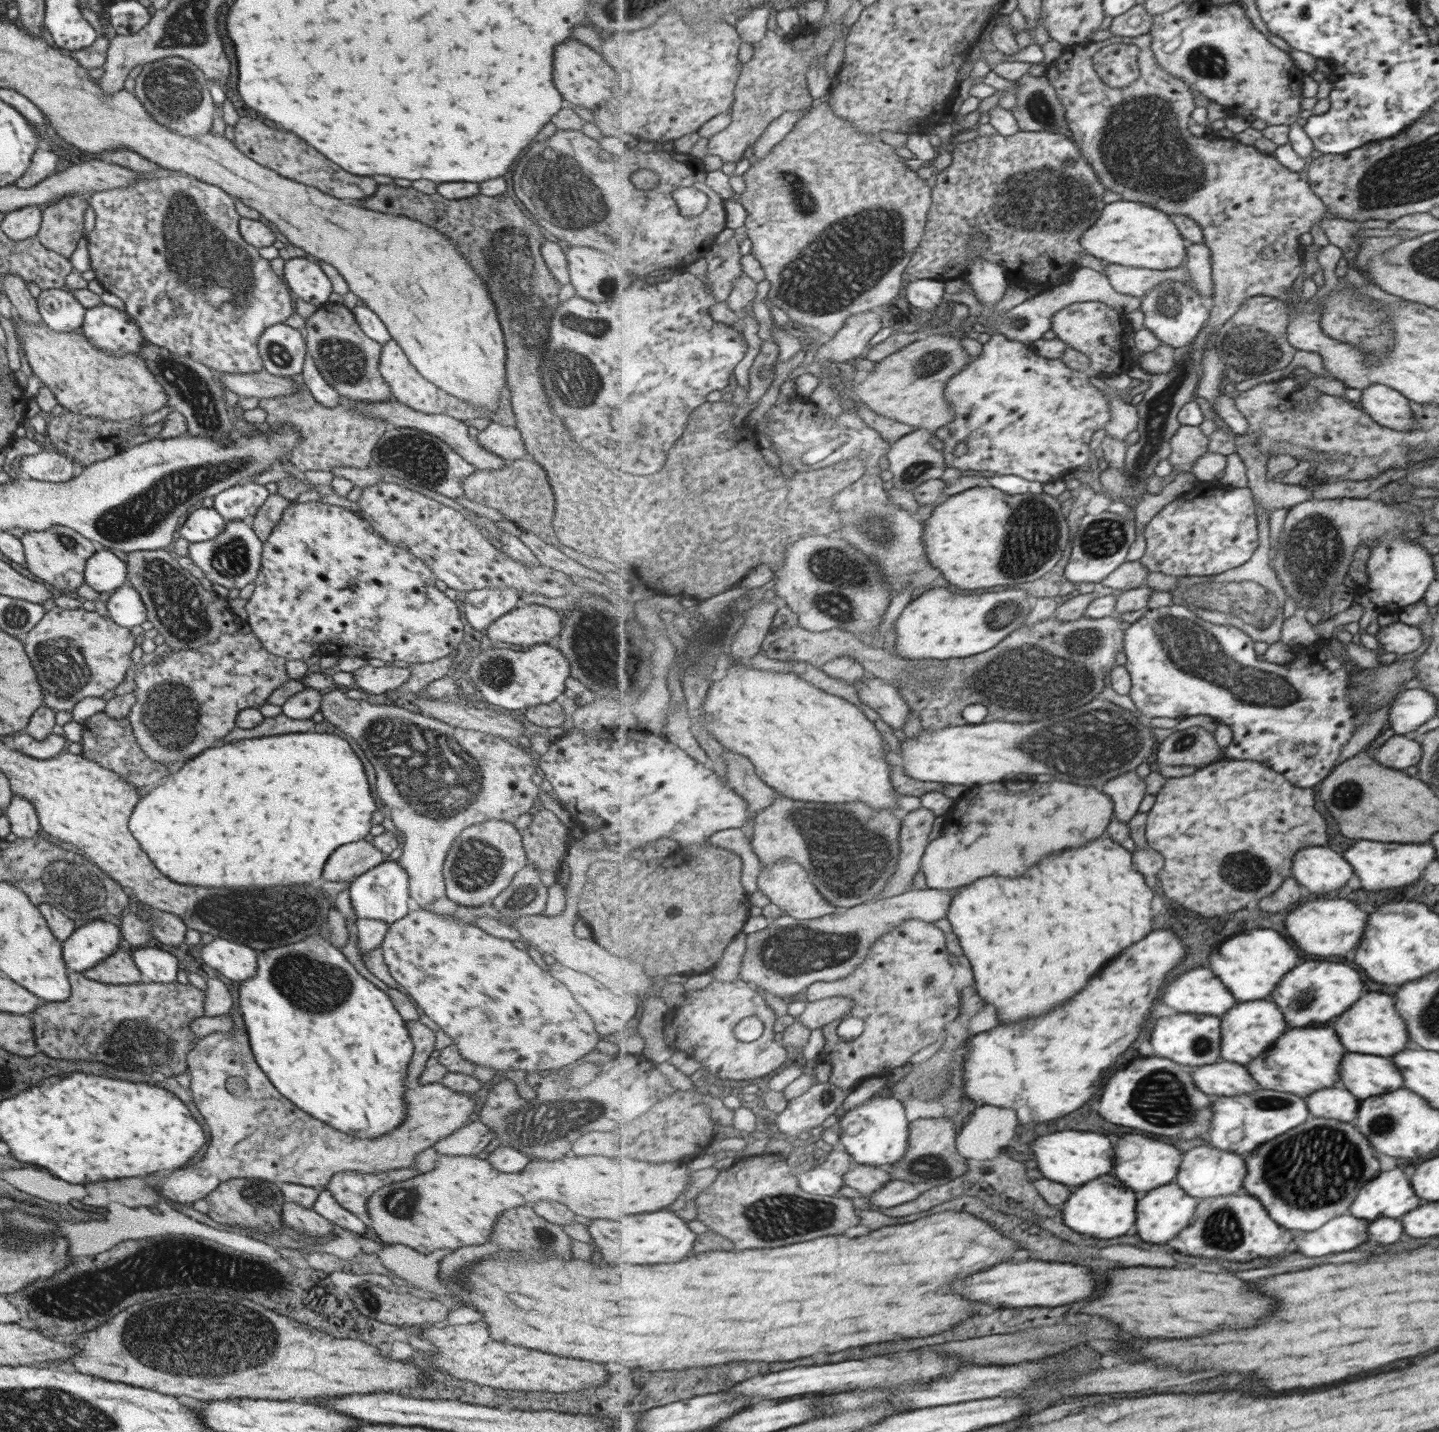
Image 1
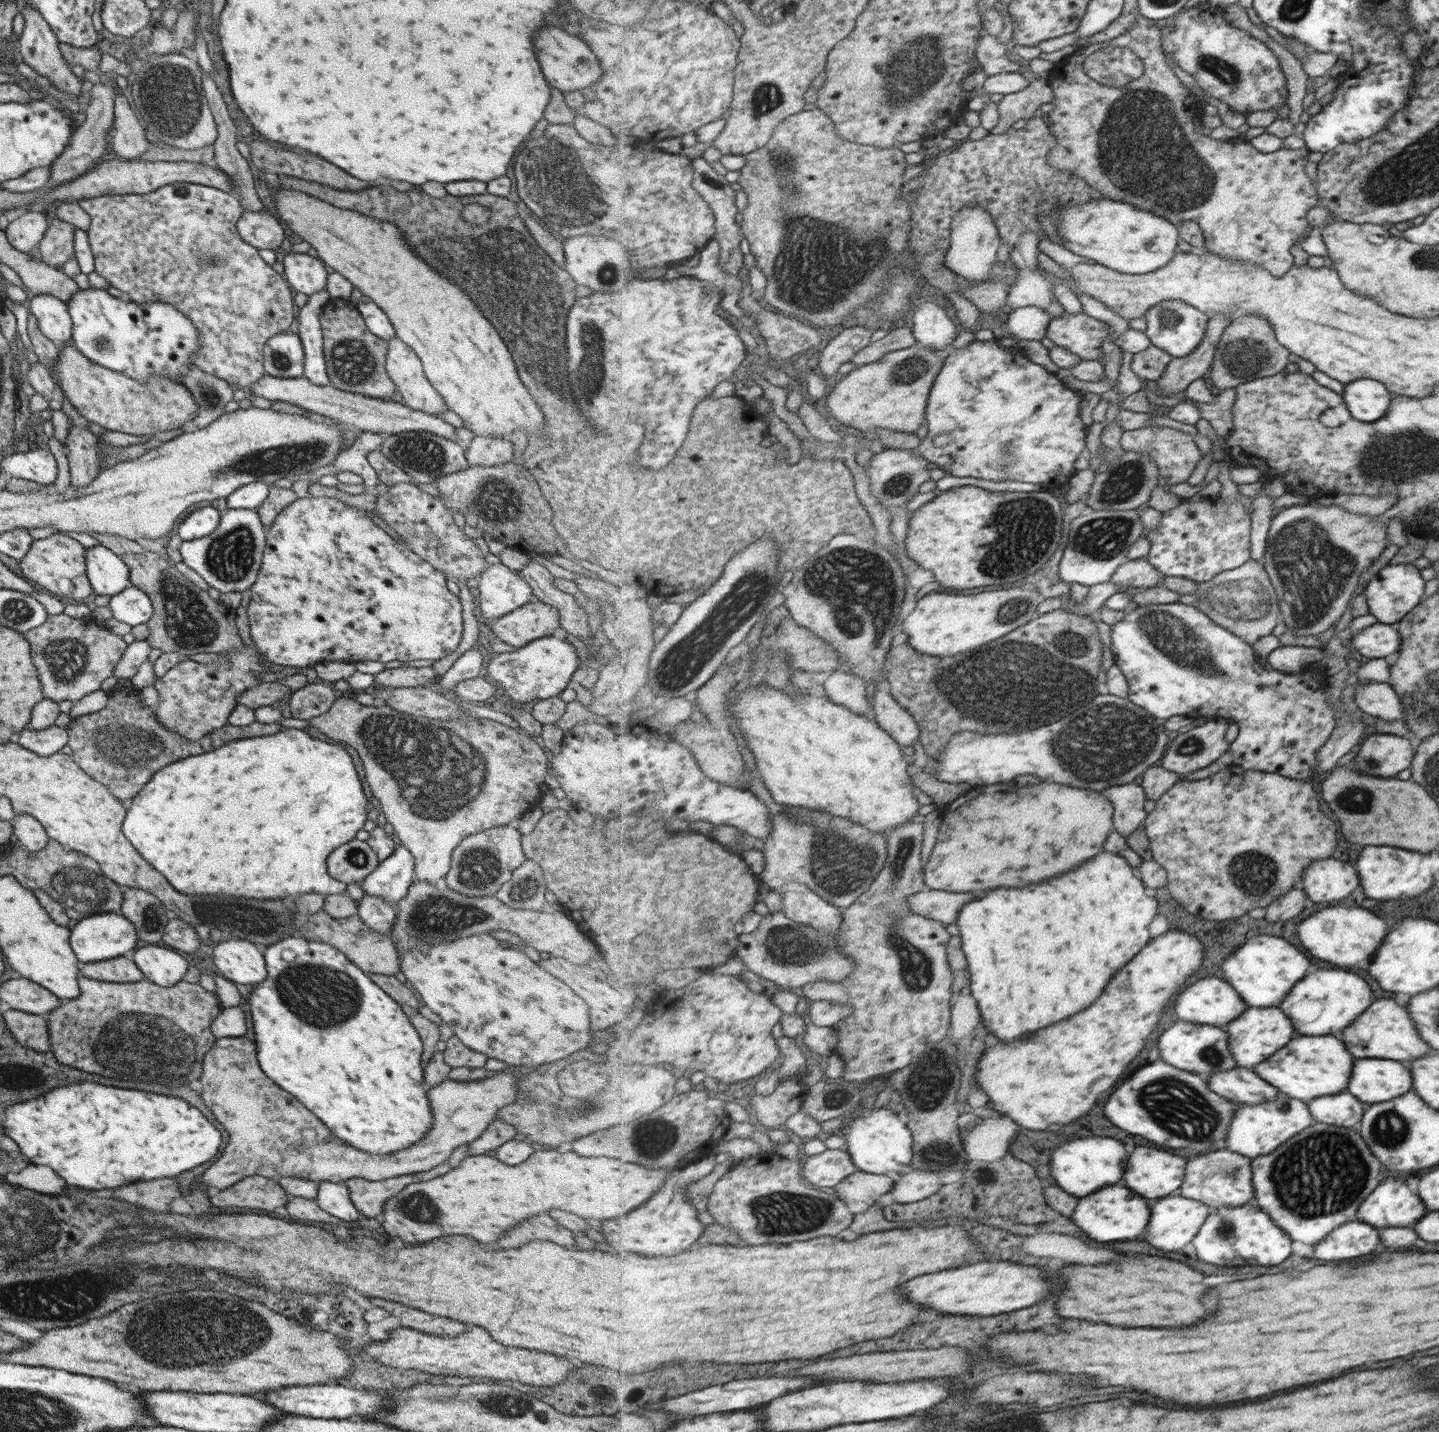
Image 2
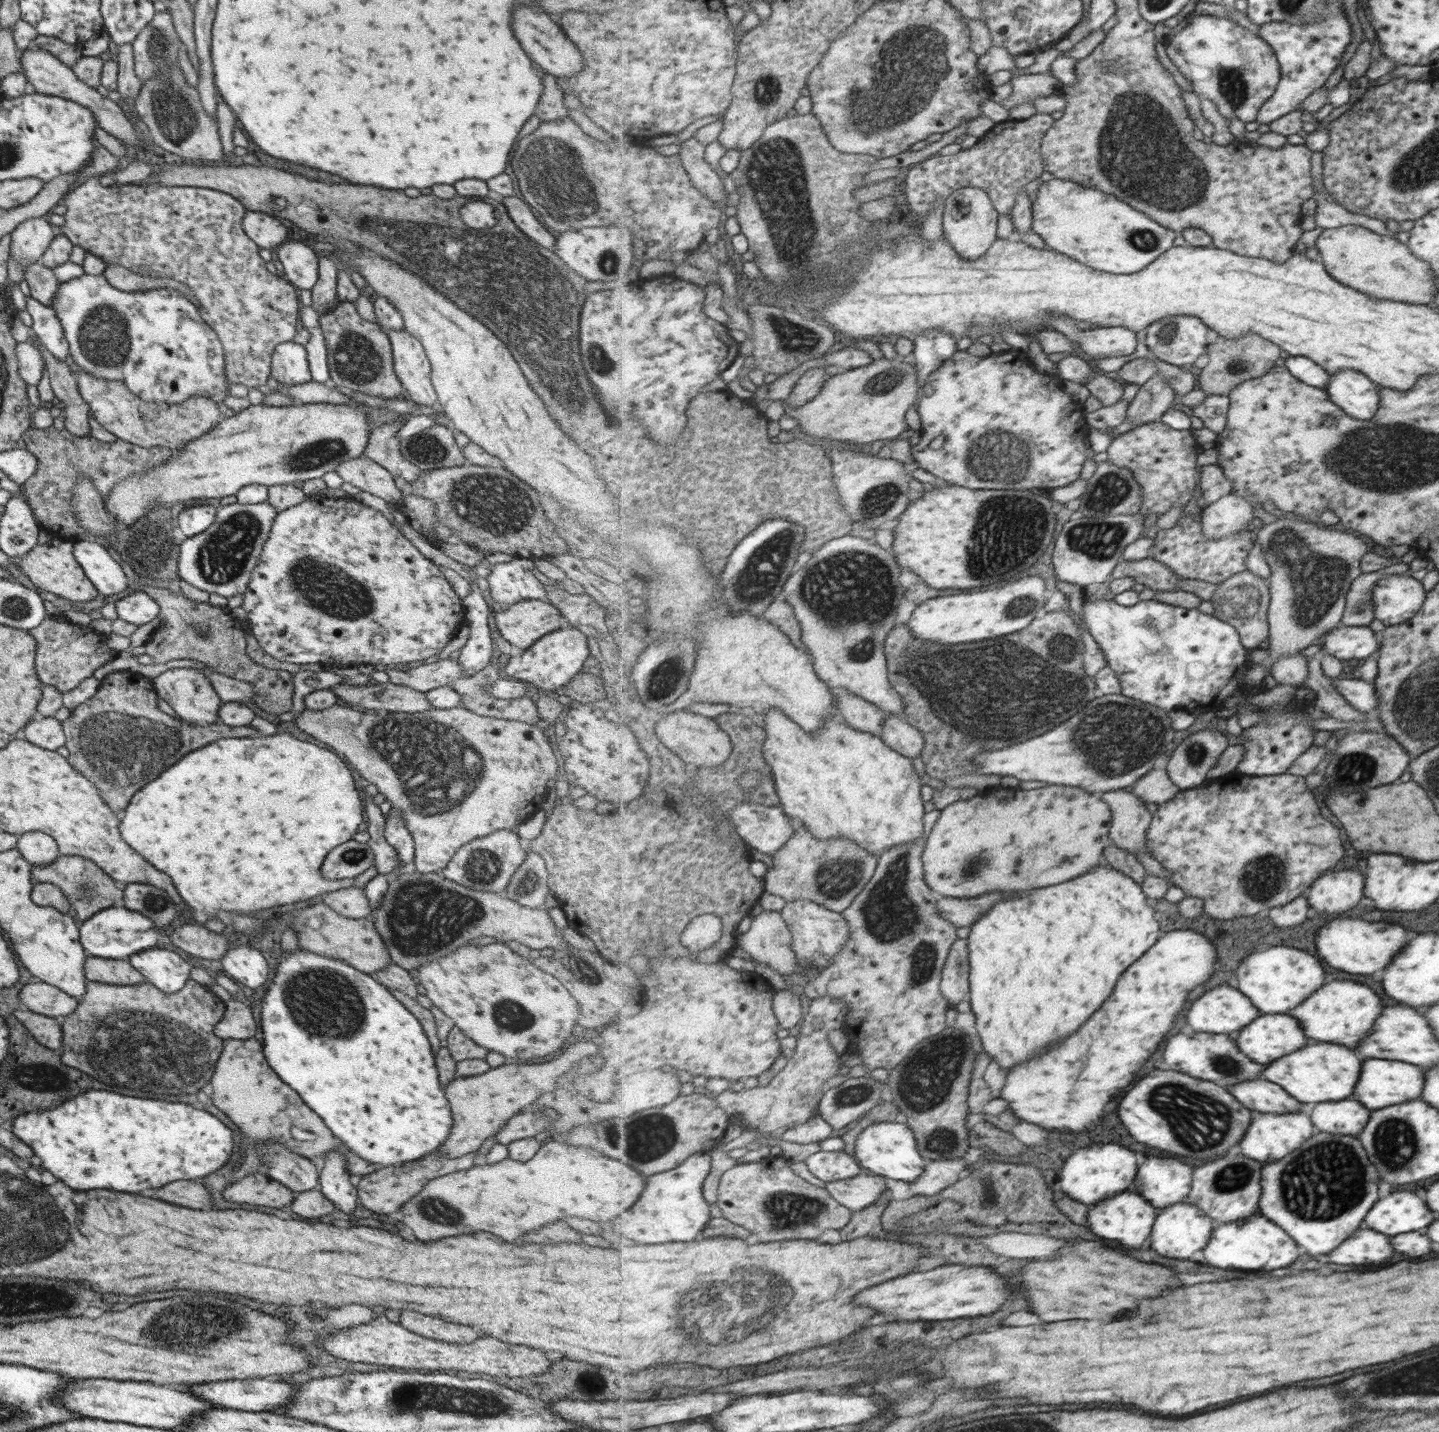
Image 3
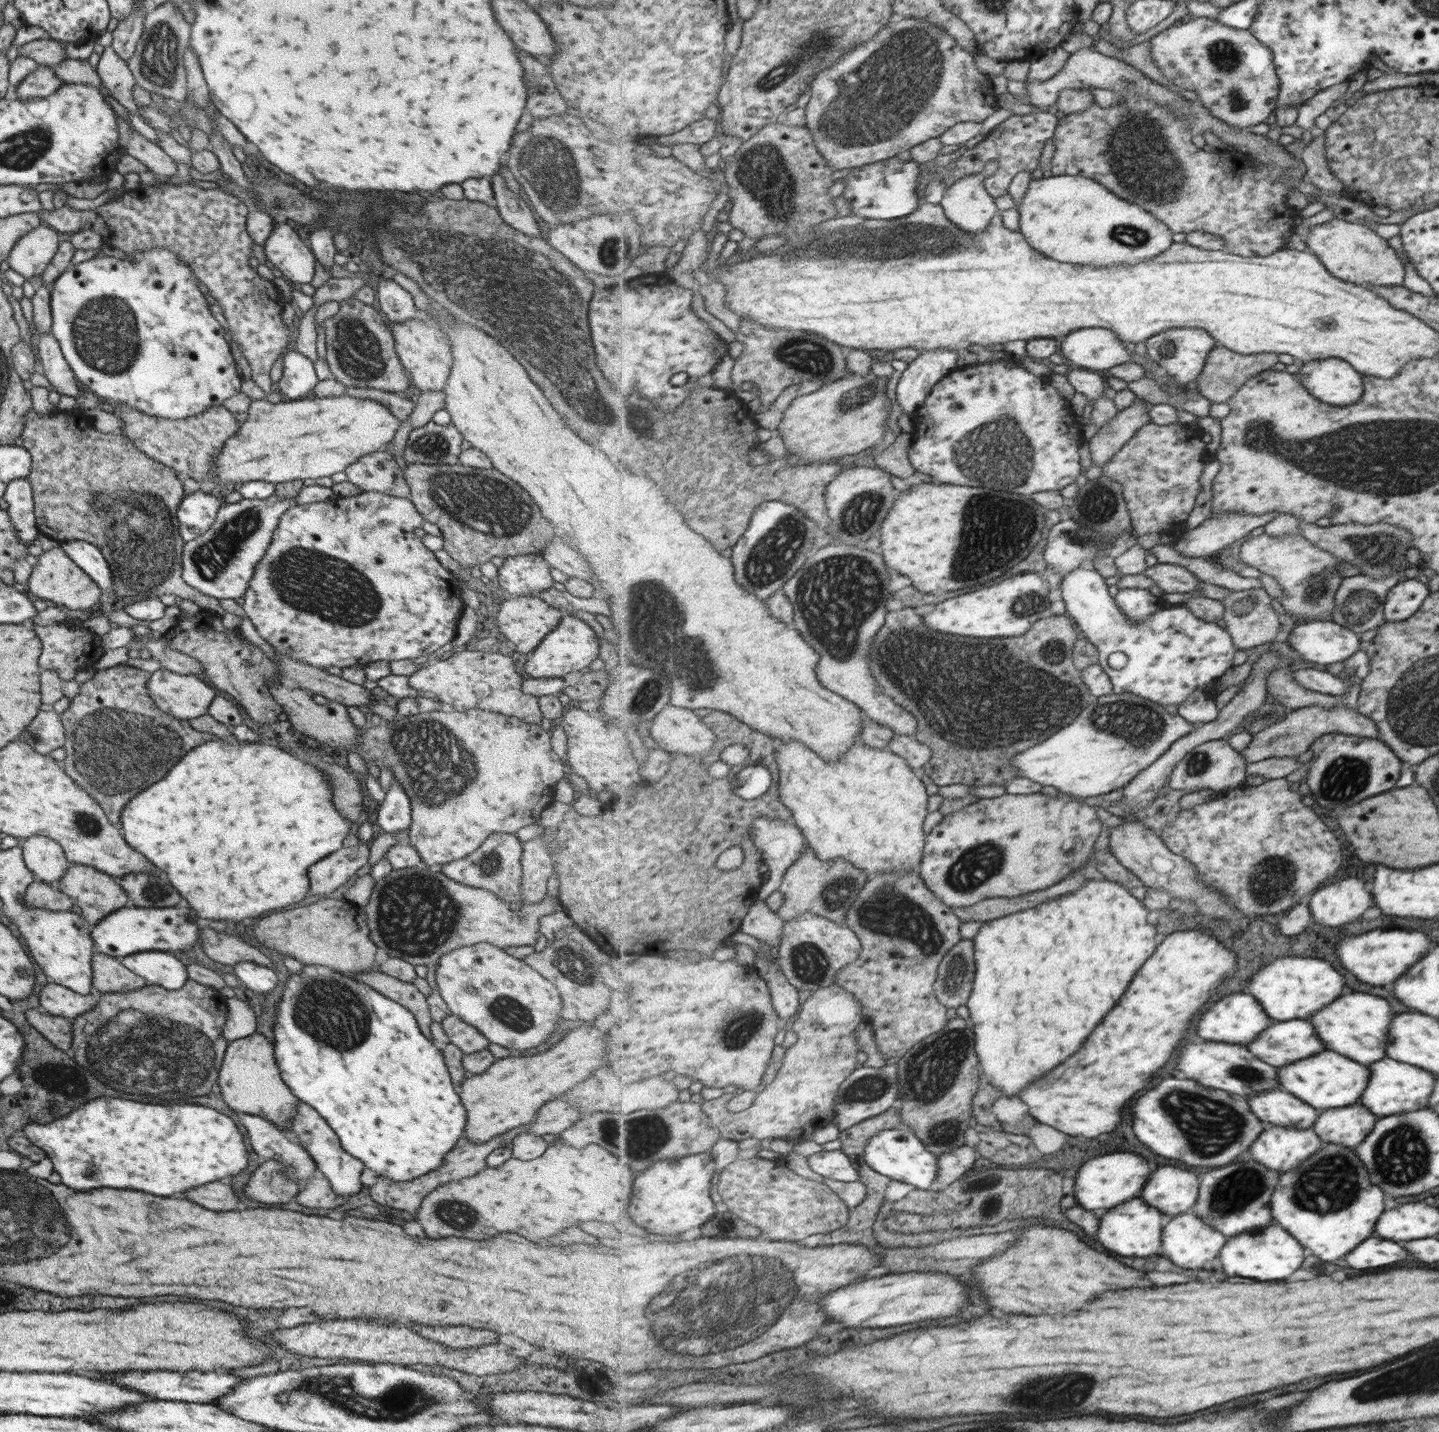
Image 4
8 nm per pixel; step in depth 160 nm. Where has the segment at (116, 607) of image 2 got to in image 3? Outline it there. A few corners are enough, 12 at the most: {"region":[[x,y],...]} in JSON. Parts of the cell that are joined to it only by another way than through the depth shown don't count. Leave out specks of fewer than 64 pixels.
{"region":[[144,592],[115,601],[118,618],[141,626],[158,616]]}

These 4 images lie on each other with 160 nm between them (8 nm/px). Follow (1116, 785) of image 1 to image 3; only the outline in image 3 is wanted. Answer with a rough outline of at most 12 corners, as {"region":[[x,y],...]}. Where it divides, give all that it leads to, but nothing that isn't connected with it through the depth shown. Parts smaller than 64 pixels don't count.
{"region":[[1123,789],[1100,796],[1112,810],[1112,844],[1150,852],[1154,815]]}

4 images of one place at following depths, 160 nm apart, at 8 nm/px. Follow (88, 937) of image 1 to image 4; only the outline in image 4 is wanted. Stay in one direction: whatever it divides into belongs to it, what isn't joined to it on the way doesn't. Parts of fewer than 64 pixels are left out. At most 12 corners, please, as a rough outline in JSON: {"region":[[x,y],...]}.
{"region":[[125,906],[90,930],[95,952],[189,950],[189,908]]}

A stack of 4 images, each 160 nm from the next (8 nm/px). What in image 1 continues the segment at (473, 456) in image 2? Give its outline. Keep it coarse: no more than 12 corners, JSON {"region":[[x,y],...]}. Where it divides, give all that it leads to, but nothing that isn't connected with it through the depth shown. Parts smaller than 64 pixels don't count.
{"region":[[490,423],[476,438],[507,462],[527,457],[515,427]]}

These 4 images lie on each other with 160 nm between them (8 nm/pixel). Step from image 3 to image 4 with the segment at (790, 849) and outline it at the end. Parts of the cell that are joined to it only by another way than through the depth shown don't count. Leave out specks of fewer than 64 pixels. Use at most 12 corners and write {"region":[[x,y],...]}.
{"region":[[813,848],[785,874],[783,921],[846,922],[867,873]]}

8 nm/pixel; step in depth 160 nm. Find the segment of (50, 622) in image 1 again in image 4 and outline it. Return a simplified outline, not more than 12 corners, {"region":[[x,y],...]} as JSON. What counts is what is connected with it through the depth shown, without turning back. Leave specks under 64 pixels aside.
{"region":[[62,623],[34,625],[39,668],[62,681],[91,666],[100,637]]}

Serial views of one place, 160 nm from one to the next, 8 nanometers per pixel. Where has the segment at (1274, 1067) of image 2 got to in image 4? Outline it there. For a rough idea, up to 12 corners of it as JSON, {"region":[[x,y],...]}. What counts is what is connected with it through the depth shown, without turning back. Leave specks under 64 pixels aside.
{"region":[[1325,1050],[1281,1068],[1281,1090],[1323,1111],[1355,1104],[1365,1066]]}

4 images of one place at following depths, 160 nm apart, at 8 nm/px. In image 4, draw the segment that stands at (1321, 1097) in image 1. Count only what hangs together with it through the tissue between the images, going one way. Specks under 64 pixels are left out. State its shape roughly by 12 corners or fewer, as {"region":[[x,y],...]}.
{"region":[[1363,1106],[1319,1110],[1320,1140],[1353,1148],[1373,1130]]}

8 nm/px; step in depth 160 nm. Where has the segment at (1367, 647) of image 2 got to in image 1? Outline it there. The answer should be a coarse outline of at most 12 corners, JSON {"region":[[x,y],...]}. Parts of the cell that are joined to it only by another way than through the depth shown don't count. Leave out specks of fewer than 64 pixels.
{"region":[[1399,621],[1374,635],[1381,652],[1398,656],[1422,644],[1419,628]]}

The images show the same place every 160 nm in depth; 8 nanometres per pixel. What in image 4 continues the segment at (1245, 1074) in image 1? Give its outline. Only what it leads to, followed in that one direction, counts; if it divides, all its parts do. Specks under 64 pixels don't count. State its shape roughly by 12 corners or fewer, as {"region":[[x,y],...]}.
{"region":[[1281,1090],[1249,1096],[1266,1124],[1309,1128],[1319,1111]]}

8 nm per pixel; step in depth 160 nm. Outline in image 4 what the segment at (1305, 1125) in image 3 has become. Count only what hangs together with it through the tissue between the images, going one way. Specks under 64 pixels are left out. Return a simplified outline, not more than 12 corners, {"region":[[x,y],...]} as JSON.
{"region":[[1269,1123],[1250,1154],[1287,1172],[1317,1152],[1312,1127]]}

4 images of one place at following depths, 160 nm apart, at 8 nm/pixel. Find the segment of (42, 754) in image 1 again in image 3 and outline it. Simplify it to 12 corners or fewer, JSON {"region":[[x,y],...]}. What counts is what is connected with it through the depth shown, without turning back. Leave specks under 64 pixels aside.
{"region":[[54,716],[29,722],[19,737],[48,751],[66,741]]}

